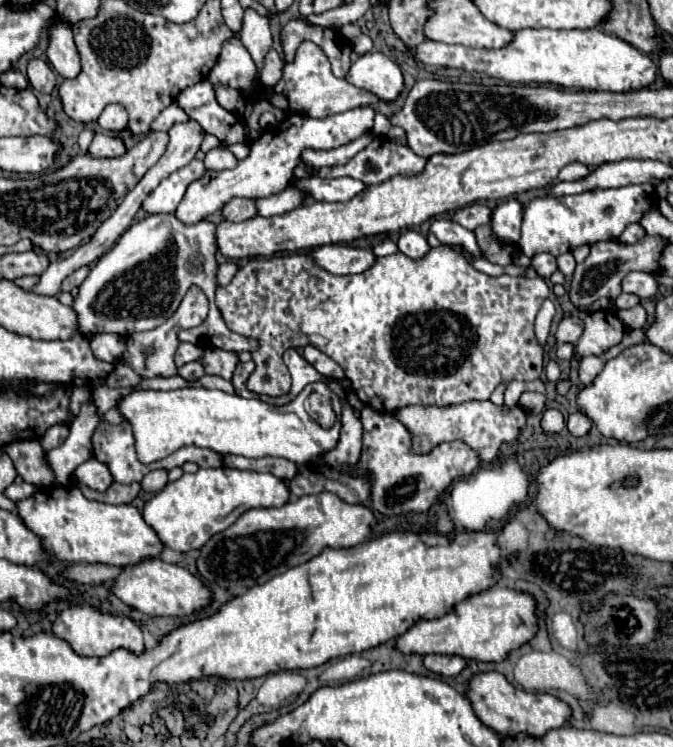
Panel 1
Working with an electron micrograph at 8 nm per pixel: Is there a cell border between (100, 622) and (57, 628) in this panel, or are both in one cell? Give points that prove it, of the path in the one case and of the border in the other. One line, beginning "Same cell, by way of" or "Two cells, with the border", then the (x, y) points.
Same cell, by way of (89, 614), (73, 636)

